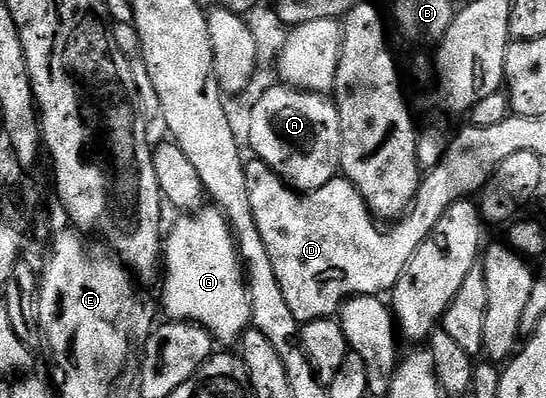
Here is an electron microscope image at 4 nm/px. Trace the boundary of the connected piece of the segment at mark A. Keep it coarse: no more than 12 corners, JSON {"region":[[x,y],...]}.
{"region":[[283,82],[248,116],[251,155],[289,188],[337,179],[327,95]]}

